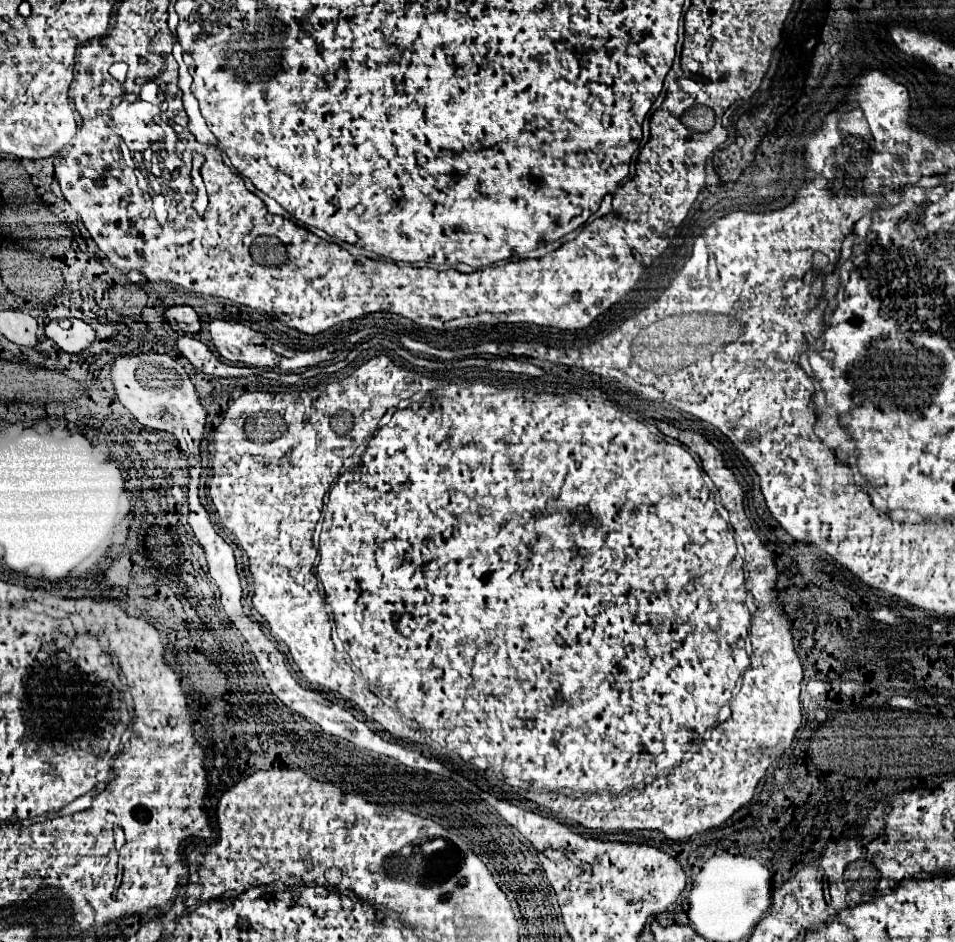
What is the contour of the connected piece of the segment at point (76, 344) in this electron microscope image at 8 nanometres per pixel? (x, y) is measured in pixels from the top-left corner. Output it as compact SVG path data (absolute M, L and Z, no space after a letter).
M61 319L45 325L45 337L65 353L81 353L95 341L95 331L81 319Z

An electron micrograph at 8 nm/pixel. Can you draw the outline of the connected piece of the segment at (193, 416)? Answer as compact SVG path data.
M159 353L119 355L111 363L111 381L115 395L121 395L121 405L141 425L175 435L183 453L199 453L207 413L199 403L197 391L187 371L173 357Z

